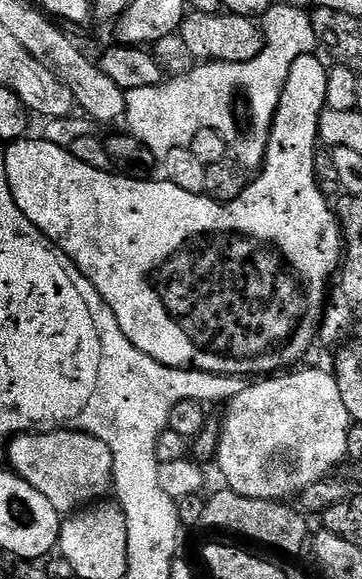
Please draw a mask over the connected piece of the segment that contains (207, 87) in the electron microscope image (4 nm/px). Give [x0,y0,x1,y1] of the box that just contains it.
[125,22,319,169]

